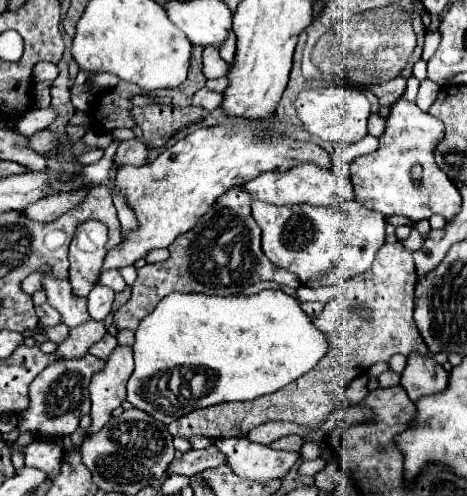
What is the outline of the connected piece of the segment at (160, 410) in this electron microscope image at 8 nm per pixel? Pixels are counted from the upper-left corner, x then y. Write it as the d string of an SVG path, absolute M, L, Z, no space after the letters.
M261 290L253 296L225 298L173 292L165 296L135 330L135 370L127 382L127 400L159 422L169 424L197 408L273 394L309 372L327 350L325 334L313 326L313 320L301 310L299 302L281 290Z

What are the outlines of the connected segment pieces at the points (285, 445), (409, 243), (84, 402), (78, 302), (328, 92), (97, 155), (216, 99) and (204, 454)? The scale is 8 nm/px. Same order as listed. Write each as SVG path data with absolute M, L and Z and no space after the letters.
M285 436L285 438L281 438L281 440L277 440L277 442L271 442L269 446L273 446L273 450L289 450L289 452L299 452L301 450L301 446L303 446L303 438L299 438L299 436Z
M413 228L411 234L409 234L409 238L407 238L407 240L401 240L399 244L401 244L401 246L407 246L407 250L415 252L415 250L421 248L421 244L423 244L423 236L419 236L419 232Z
M91 354L85 358L73 360L57 360L51 362L29 386L29 408L19 414L19 424L15 430L5 434L9 440L17 440L19 434L31 432L35 438L63 438L77 430L81 416L89 414L91 398L89 398L89 382L91 376L103 370L105 362Z
M39 266L37 272L43 274L41 284L43 284L43 290L47 294L47 302L61 312L63 324L73 328L73 326L79 326L79 324L89 320L87 302L85 302L85 298L77 298L73 294L73 288L69 286L69 280L53 278L49 274L47 266Z
M331 84L325 88L303 88L293 100L295 114L301 120L303 128L329 142L357 142L367 136L367 118L369 118L369 100L361 88L347 84Z
M95 148L95 150L89 150L89 152L81 154L81 156L77 158L77 162L79 162L81 166L89 166L89 164L93 164L93 162L99 162L101 158L103 158L103 148Z
M206 87L197 90L193 94L193 106L199 106L199 108L205 108L205 110L215 110L217 106L221 104L221 94L214 92Z
M211 446L207 450L191 450L181 458L175 458L171 466L167 466L167 476L171 474L193 476L197 472L203 472L207 468L215 468L221 464L225 464L225 456L217 450L217 446Z

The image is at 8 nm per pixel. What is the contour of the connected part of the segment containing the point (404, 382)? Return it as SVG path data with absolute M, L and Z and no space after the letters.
M409 354L407 366L401 374L401 386L407 390L409 398L415 402L421 396L437 394L447 388L449 374L443 370L441 364L433 360L429 354Z

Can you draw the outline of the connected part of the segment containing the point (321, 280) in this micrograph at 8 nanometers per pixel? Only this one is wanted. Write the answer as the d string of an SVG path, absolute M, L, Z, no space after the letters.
M251 202L253 218L263 232L263 252L279 268L293 272L305 286L319 288L341 284L363 274L385 242L385 218L357 202L343 202L335 208L319 208L309 204L271 206Z

